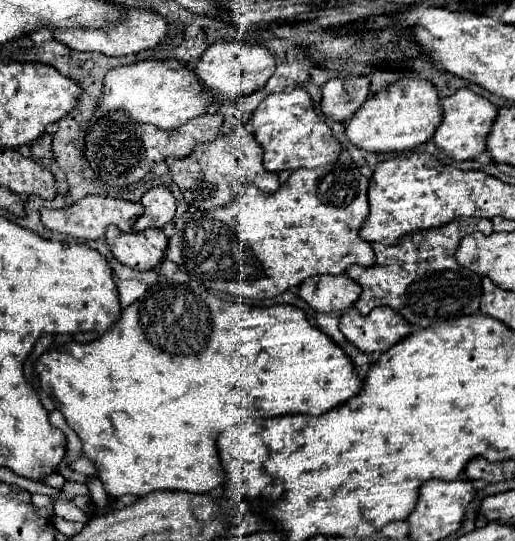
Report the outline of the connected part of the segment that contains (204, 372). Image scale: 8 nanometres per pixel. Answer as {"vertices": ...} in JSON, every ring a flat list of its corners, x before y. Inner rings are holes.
{"vertices":[[159,281,151,285,141,299,131,303,129,307,123,309,121,319,115,323,113,329,109,329,105,335,91,343,67,343,63,347,51,347,45,351,37,365,37,379,41,385,51,385,51,395,55,399,55,407,63,413,67,419,67,425,79,435,81,445,83,445,83,455,91,459,97,467,97,477,101,479,105,491,111,497,121,497,121,495,135,495,135,497,145,497,151,491,189,491,189,493,209,493,215,487,223,485,225,473,217,455,215,439,221,431,225,431,229,425,235,423,233,413,235,411,260,412,261,418,267,418,267,409,271,413,295,413,295,415,321,415,337,405,342,405,343,401,349,401,361,387,361,379,353,373,353,363,345,355,345,351,335,345,321,329,311,325,305,317,305,313,295,307,295,305,273,305,273,307,251,307,245,303,229,303,221,301,219,297,203,291,191,291,179,283,171,281]]}

